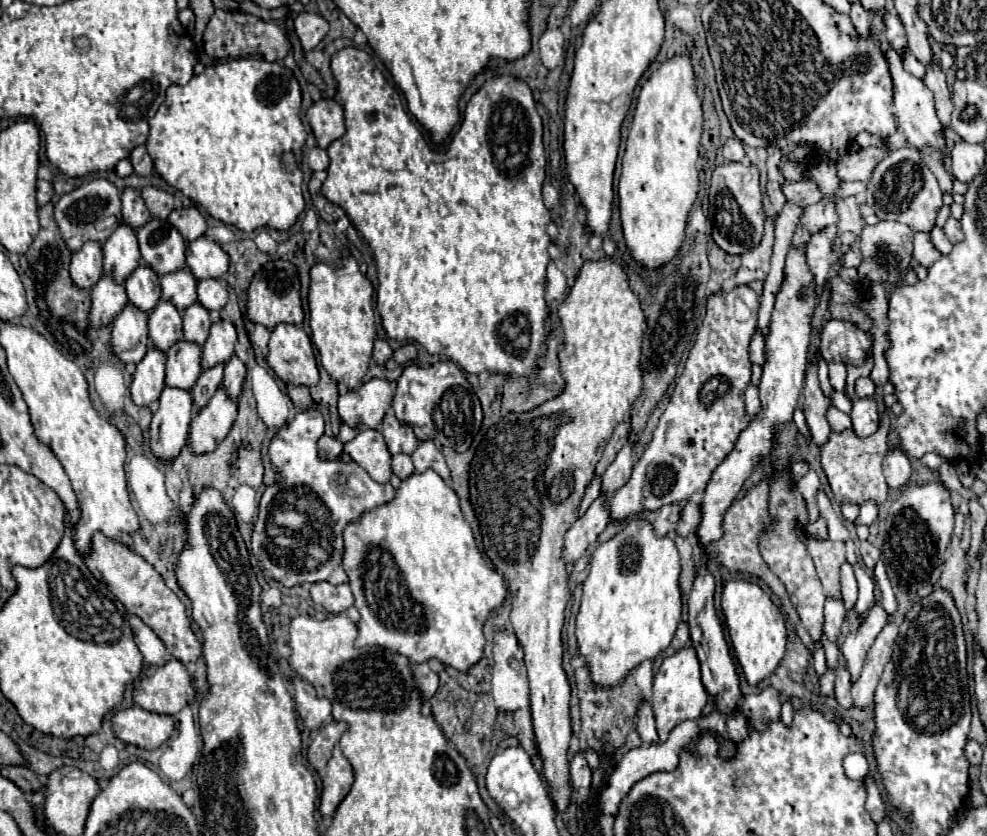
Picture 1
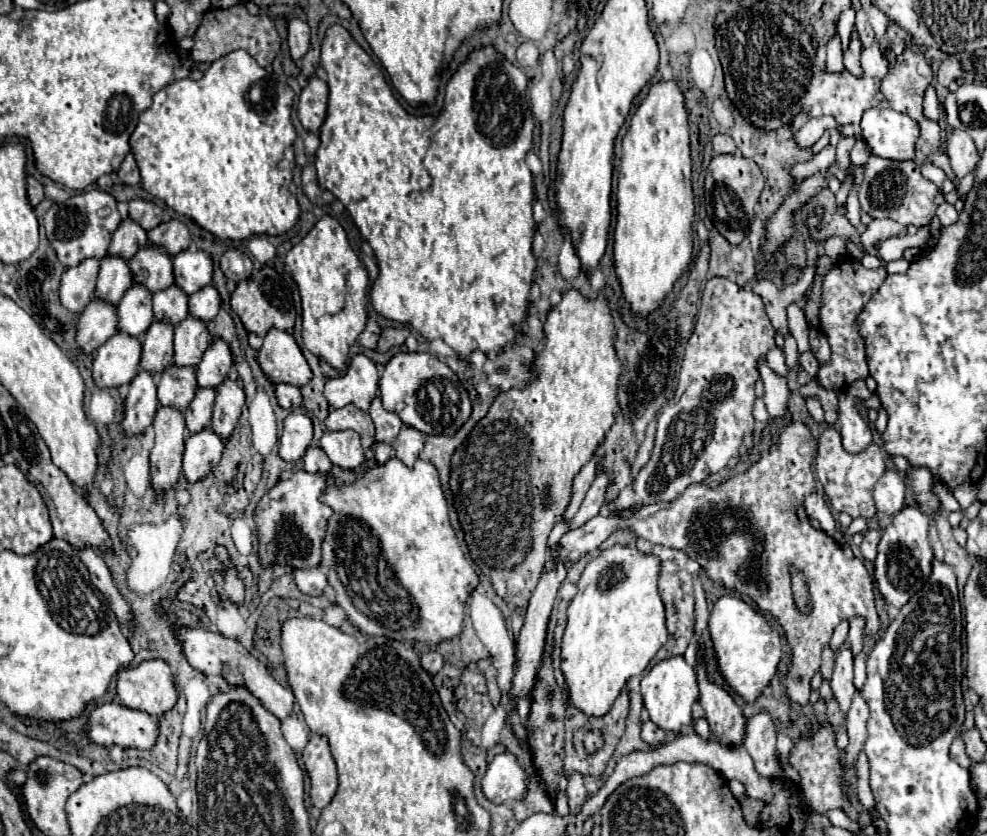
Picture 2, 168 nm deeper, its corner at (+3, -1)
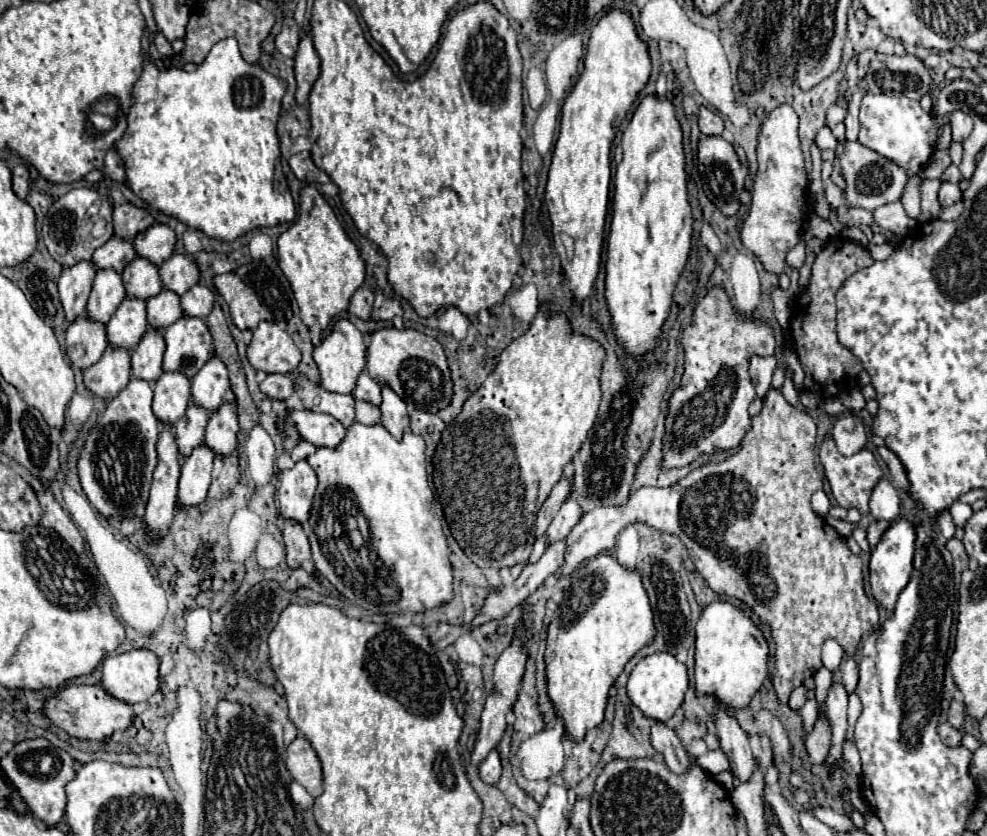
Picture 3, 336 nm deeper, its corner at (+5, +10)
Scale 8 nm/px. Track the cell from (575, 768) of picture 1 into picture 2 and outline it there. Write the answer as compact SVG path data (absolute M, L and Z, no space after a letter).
M571 774L571 776L567 776L567 780L569 780L569 784L567 784L569 810L573 810L573 814L577 814L579 808L581 808L581 802L587 796L587 790L585 790L585 784L583 784L583 776L581 774Z

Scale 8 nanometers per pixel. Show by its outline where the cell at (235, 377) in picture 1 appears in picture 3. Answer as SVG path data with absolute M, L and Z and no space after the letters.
M225 401L209 419L205 445L217 457L227 457L237 447L237 431L237 407L233 401Z

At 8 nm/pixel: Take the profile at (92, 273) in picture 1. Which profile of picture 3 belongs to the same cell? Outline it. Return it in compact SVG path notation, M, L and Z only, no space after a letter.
M81 261L75 267L69 267L61 273L59 297L67 323L73 323L77 317L85 317L85 305L91 293L93 277L95 267L91 261Z

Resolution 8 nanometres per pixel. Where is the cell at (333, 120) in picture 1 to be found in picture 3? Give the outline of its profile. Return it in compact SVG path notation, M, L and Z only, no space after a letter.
M303 35L299 41L299 49L295 55L295 79L297 79L297 103L305 105L309 91L319 77L319 57L313 49L313 41L309 35Z

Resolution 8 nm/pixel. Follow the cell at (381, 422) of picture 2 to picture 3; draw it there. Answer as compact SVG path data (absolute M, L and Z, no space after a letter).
M361 371L359 379L357 379L357 387L353 391L353 397L371 401L373 405L379 405L381 403L381 385L375 383L375 379L371 379L371 375L367 375L367 371Z

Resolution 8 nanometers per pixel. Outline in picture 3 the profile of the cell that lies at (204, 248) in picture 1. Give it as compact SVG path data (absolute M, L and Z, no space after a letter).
M175 253L159 267L159 275L163 279L163 289L183 295L199 281L199 267L189 255Z

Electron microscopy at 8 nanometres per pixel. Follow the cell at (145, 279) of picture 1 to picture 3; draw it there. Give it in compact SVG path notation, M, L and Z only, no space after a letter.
M123 299L115 315L107 323L109 347L127 347L127 351L133 351L139 339L145 335L145 331L147 331L145 301Z

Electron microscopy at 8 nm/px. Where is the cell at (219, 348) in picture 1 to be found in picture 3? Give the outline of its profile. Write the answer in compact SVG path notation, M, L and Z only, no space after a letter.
M211 357L205 367L191 379L191 401L207 413L215 413L229 391L229 375L223 361Z

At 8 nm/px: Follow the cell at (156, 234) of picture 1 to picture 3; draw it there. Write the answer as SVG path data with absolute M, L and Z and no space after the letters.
M135 257L123 271L123 285L127 295L131 295L131 299L149 299L151 295L157 295L161 291L161 277L159 277L159 269L143 259L143 257Z

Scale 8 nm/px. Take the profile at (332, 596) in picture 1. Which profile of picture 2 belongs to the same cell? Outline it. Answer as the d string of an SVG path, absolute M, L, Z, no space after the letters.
M313 568L313 570L295 570L295 582L299 590L307 596L323 596L325 588L329 586L325 568Z

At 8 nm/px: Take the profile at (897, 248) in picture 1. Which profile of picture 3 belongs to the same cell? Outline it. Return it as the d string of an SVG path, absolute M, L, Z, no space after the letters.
M901 201L887 203L887 205L879 207L879 209L875 209L873 215L875 215L875 221L877 221L877 225L879 225L881 229L891 231L891 233L895 233L895 235L899 235L899 237L905 237L905 235L917 225L917 221L911 219L911 217L905 213Z

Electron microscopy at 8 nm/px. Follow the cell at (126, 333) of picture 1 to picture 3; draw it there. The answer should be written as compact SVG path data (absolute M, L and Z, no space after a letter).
M111 349L103 353L103 357L85 369L83 381L85 387L105 401L113 399L123 391L123 387L129 383L131 377L131 355L127 349Z

